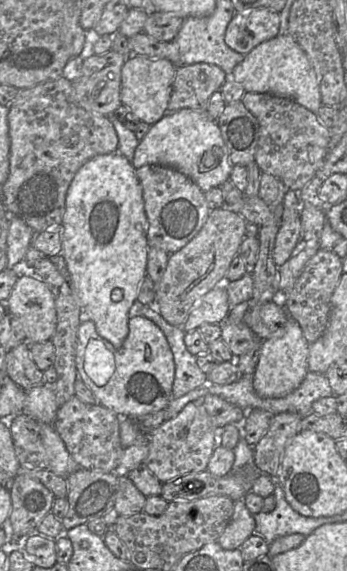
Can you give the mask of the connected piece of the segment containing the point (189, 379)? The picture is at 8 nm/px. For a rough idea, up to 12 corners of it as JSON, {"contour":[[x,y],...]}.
{"contour":[[153,305],[136,314],[162,330],[175,364],[173,399],[209,382],[185,346],[184,330]]}

